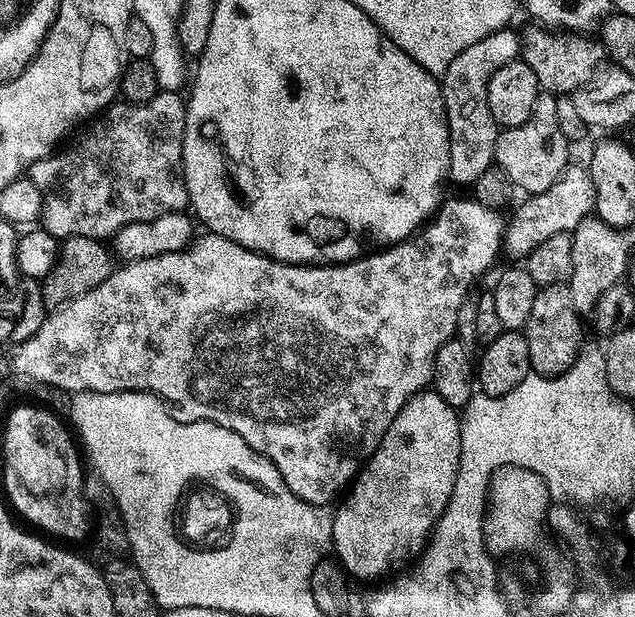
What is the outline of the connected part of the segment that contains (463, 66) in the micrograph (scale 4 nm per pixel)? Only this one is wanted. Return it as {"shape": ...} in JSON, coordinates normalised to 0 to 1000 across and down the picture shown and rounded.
{"shape":[[[803,45],[783,49],[762,58],[762,65],[750,65],[750,71],[731,78],[731,84],[724,84],[724,91],[706,104],[702,118],[694,122],[693,138],[709,216],[706,288],[721,301],[745,303],[746,295],[756,292],[756,284],[780,267],[778,241],[787,206],[778,198],[775,175],[769,175],[769,136],[794,104],[817,99],[819,62],[806,50]]]}

